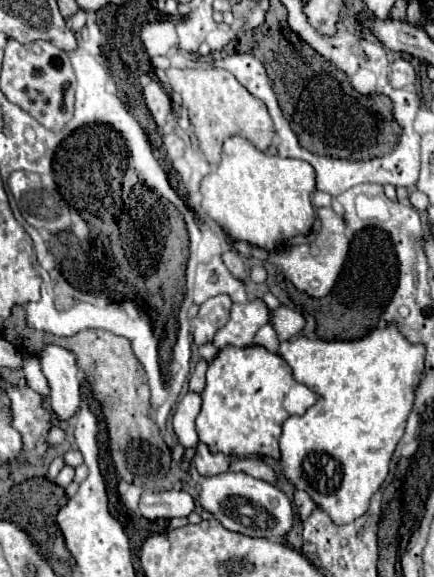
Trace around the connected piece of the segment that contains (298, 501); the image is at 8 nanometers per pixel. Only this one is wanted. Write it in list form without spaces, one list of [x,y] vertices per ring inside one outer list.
[[[299,490],[295,492],[293,504],[295,504],[295,510],[297,510],[299,520],[305,520],[315,510],[315,504],[311,502],[311,498],[307,498],[307,494],[299,494]]]

